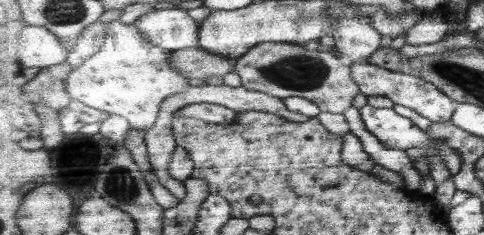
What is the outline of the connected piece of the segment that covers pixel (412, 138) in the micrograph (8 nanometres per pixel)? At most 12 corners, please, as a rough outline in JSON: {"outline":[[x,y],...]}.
{"outline":[[393,108],[361,109],[368,129],[390,149],[433,151],[453,175],[462,157]]}

